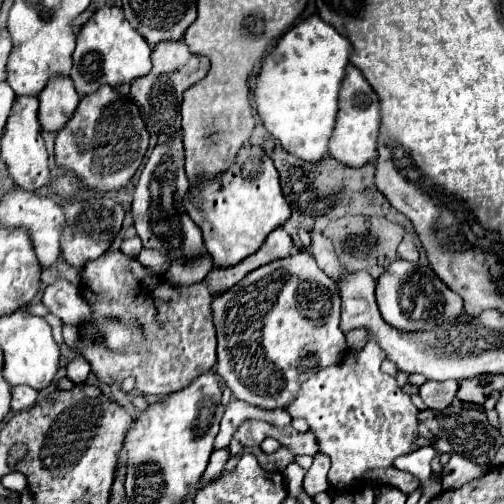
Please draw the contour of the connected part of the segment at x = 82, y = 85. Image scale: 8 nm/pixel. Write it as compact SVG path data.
M117 6L99 8L93 18L77 34L77 48L73 52L73 70L71 80L79 96L97 92L105 82L109 86L133 82L135 78L145 76L151 70L151 48L145 38L131 28L125 20L123 10Z

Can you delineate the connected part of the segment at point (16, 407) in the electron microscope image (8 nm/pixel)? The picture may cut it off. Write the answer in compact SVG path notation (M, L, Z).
M13 386L11 394L13 394L13 400L11 400L11 410L13 412L21 412L21 410L27 410L27 408L35 406L35 402L39 398L39 392L29 388L29 386Z

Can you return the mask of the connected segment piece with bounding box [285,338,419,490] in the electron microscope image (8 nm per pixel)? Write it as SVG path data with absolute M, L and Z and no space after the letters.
M369 338L369 342L361 350L349 350L339 364L321 368L307 382L303 382L293 402L285 408L293 420L303 418L309 424L309 432L315 434L319 452L331 458L331 470L329 470L331 488L359 490L367 482L367 472L375 468L387 470L389 466L393 466L393 460L397 456L411 454L417 450L415 442L419 438L419 418L417 418L419 410L413 406L409 394L401 390L395 376L389 376L381 370L383 360L385 360L383 348L377 344L375 338Z

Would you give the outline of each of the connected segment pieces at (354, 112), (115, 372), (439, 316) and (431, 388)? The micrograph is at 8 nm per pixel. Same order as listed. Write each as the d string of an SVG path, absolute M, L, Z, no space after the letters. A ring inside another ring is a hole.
M349 64L345 82L341 84L339 96L339 114L333 130L333 138L329 142L329 154L341 164L349 164L353 168L361 168L361 164L377 158L377 136L381 128L381 102L363 74Z
M107 252L99 260L93 260L85 264L83 274L81 274L81 294L83 298L91 304L91 310L97 316L111 316L117 320L131 320L139 324L145 330L145 336L149 340L149 352L127 352L127 354L117 354L109 352L103 346L101 332L97 324L89 324L85 332L81 334L79 342L79 352L89 360L93 374L99 376L101 382L123 382L127 376L135 376L137 384L135 388L141 394L153 394L153 396L163 396L163 394L173 394L185 386L189 386L197 376L209 372L213 364L217 362L217 338L215 338L215 326L213 326L213 312L211 312L211 294L205 284L193 284L189 288L173 288L169 282L161 276L151 276L149 270L145 270L137 258L129 258L123 252Z
M395 260L377 280L377 304L383 320L401 332L433 332L443 320L463 314L463 298L429 268L407 260Z
M429 380L419 388L419 394L421 394L427 408L441 412L451 404L451 400L457 394L457 388L459 388L459 384L455 380L447 380L447 382Z

